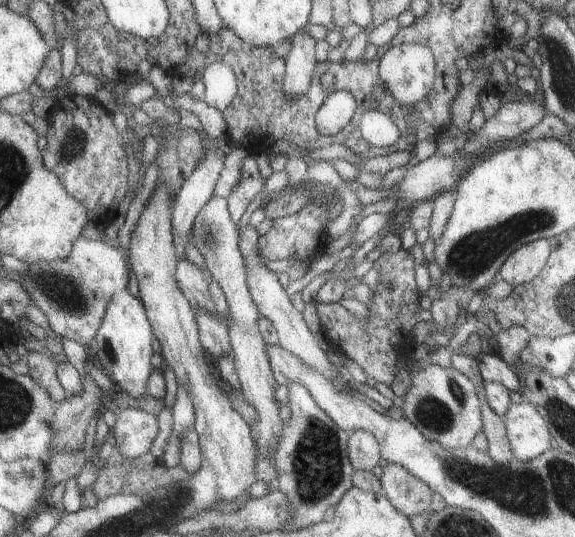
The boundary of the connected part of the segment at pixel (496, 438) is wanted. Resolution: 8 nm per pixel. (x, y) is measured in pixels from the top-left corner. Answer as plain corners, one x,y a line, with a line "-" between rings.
479,384
475,388
480,406
481,431
487,440
487,455
496,464
506,464
512,456
502,417
488,408
482,394
482,385

